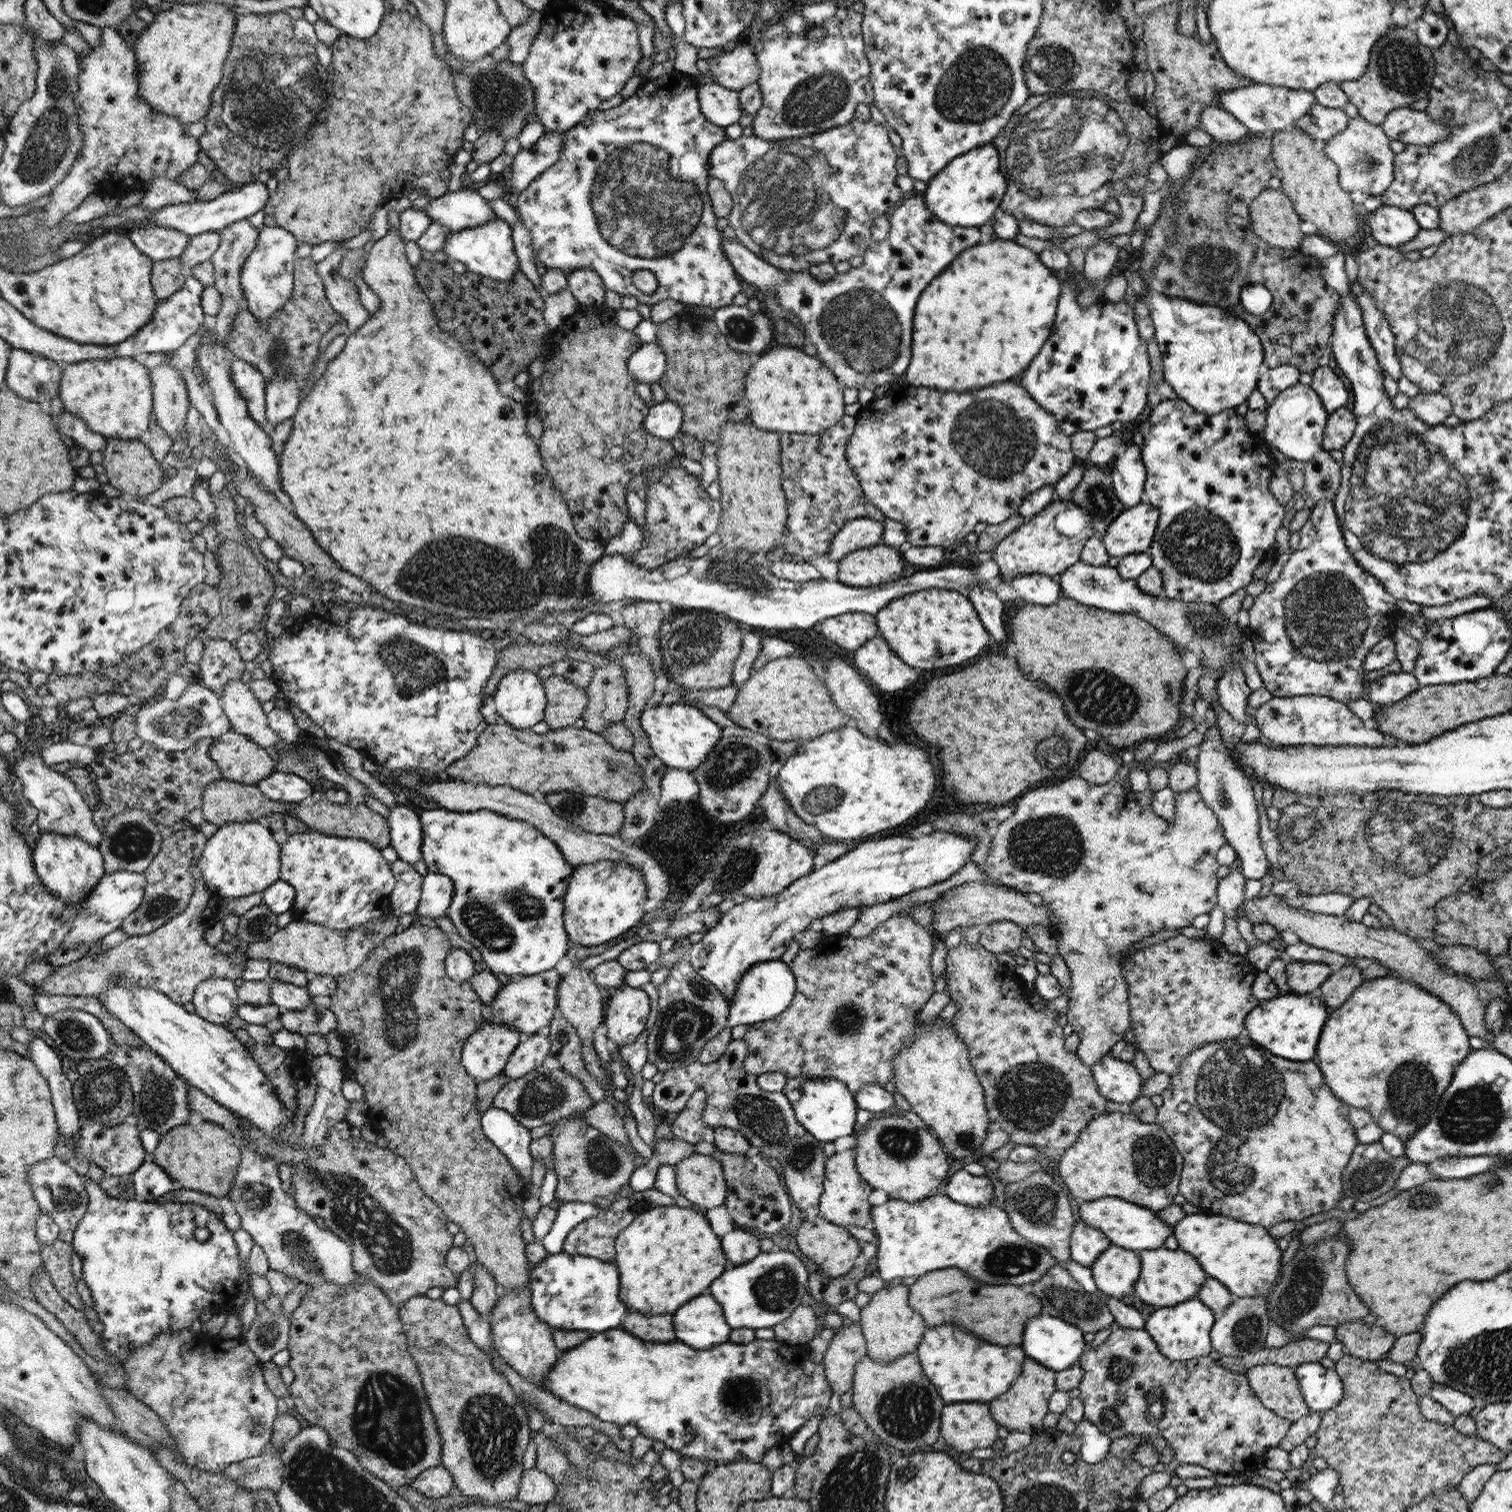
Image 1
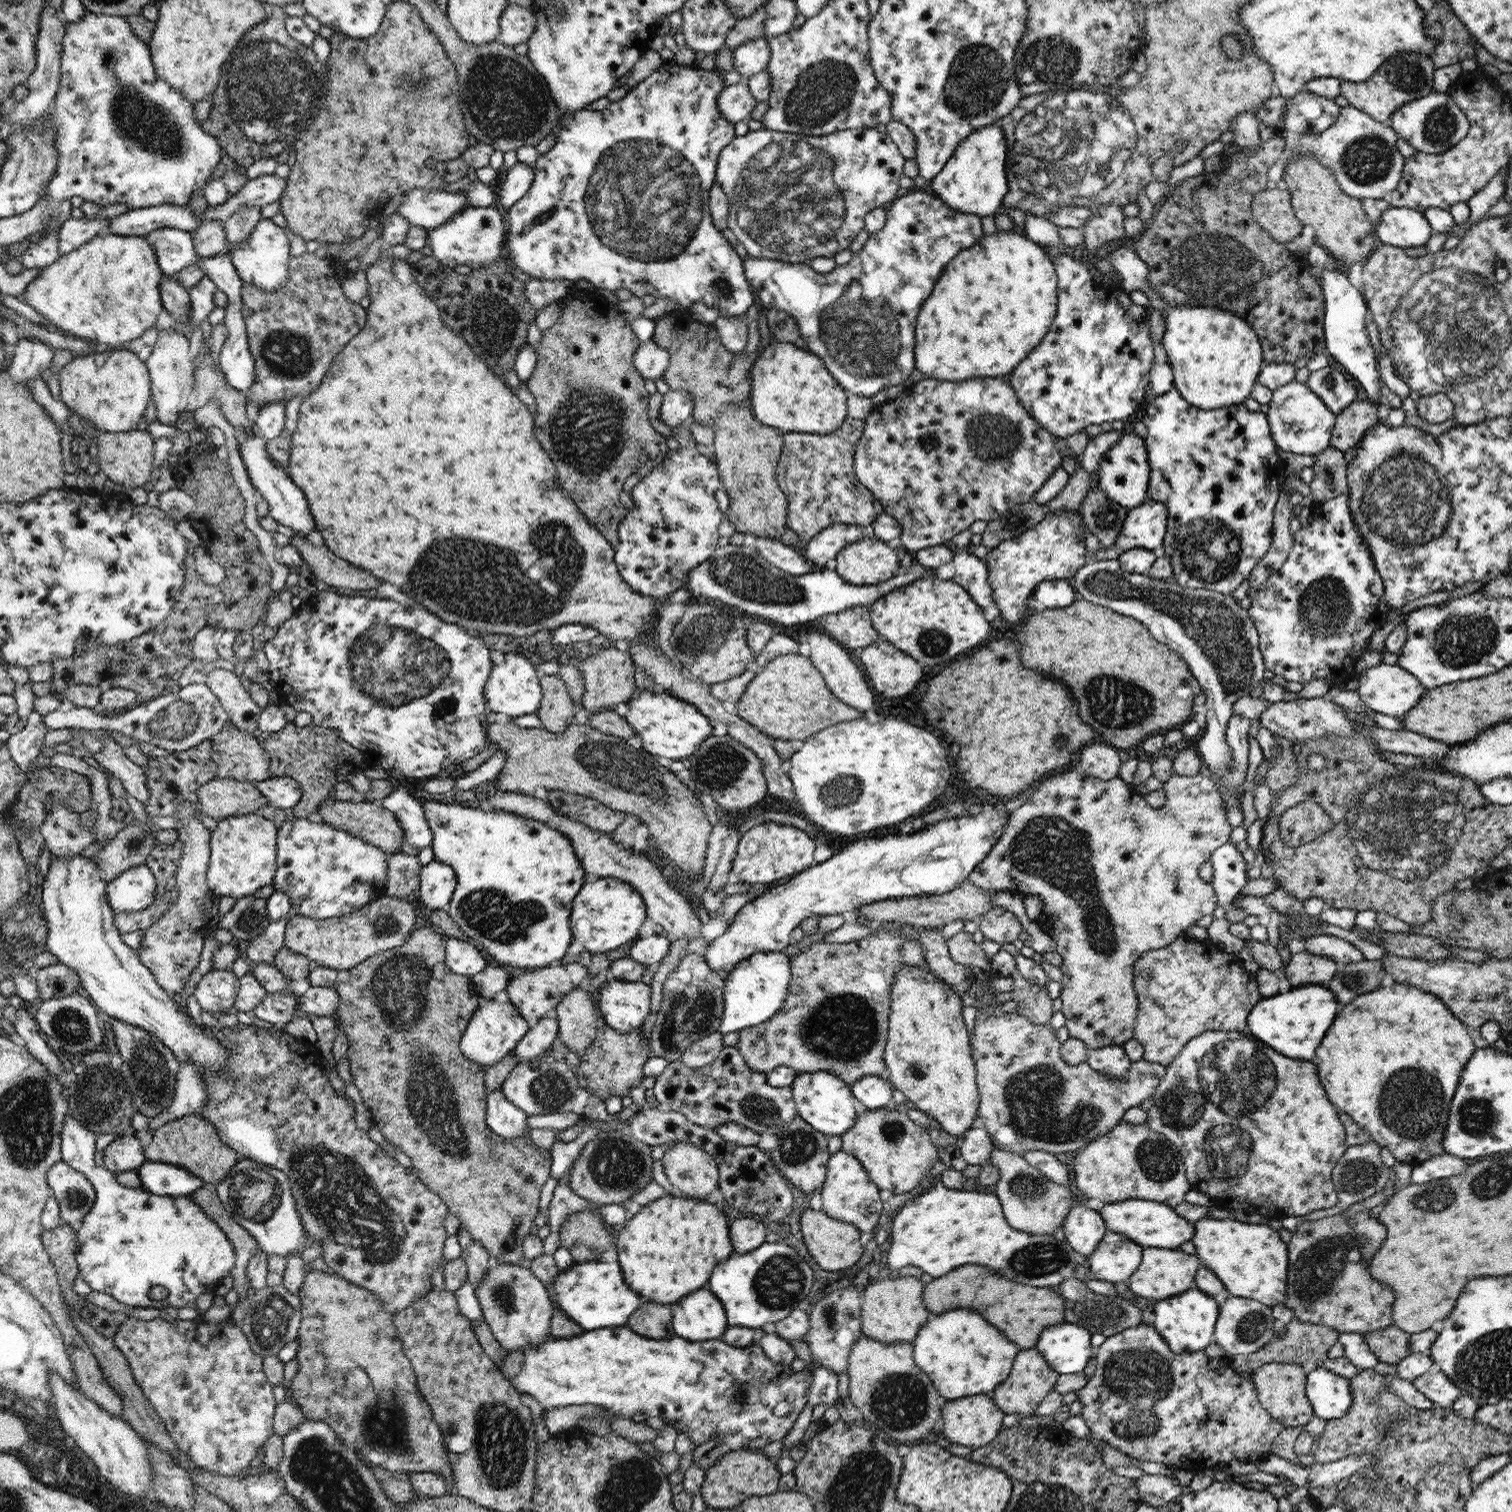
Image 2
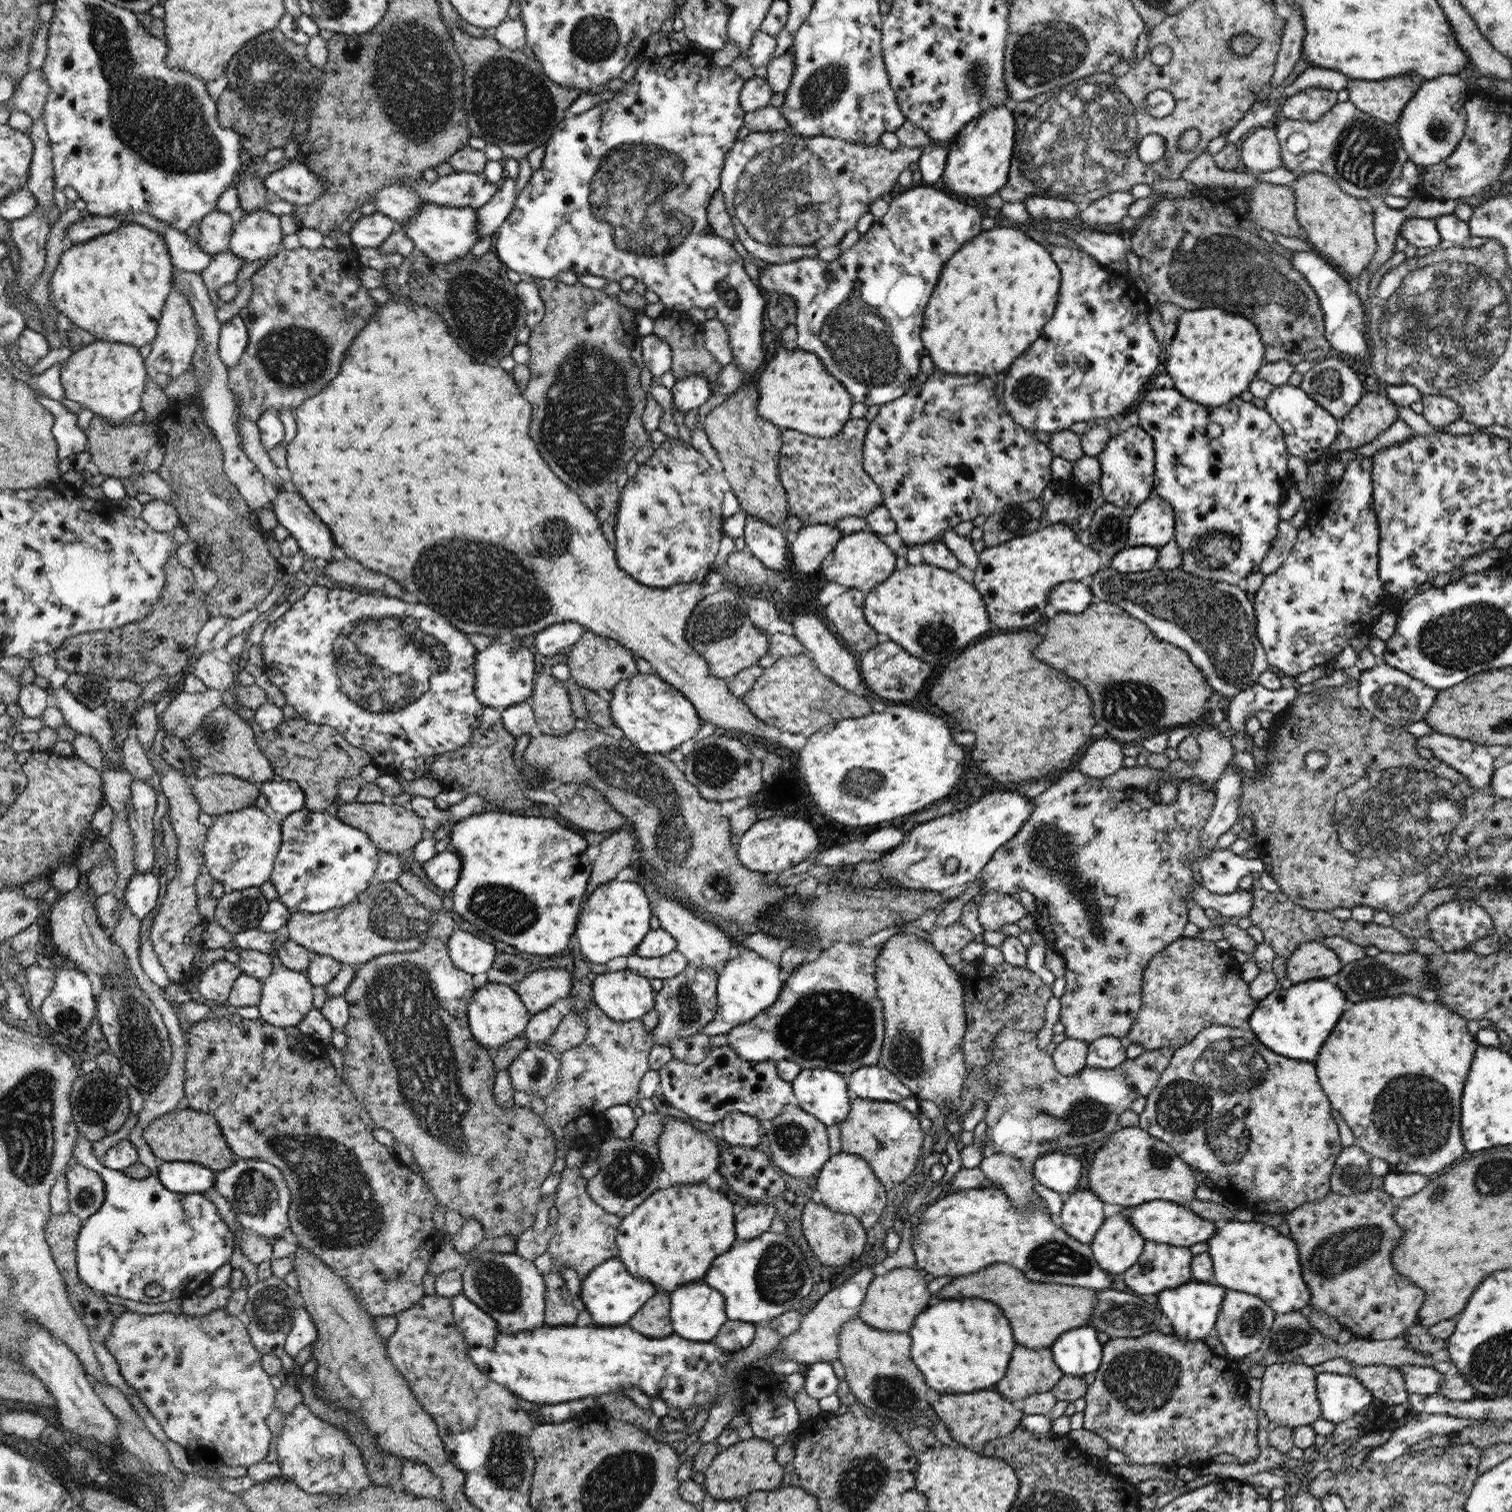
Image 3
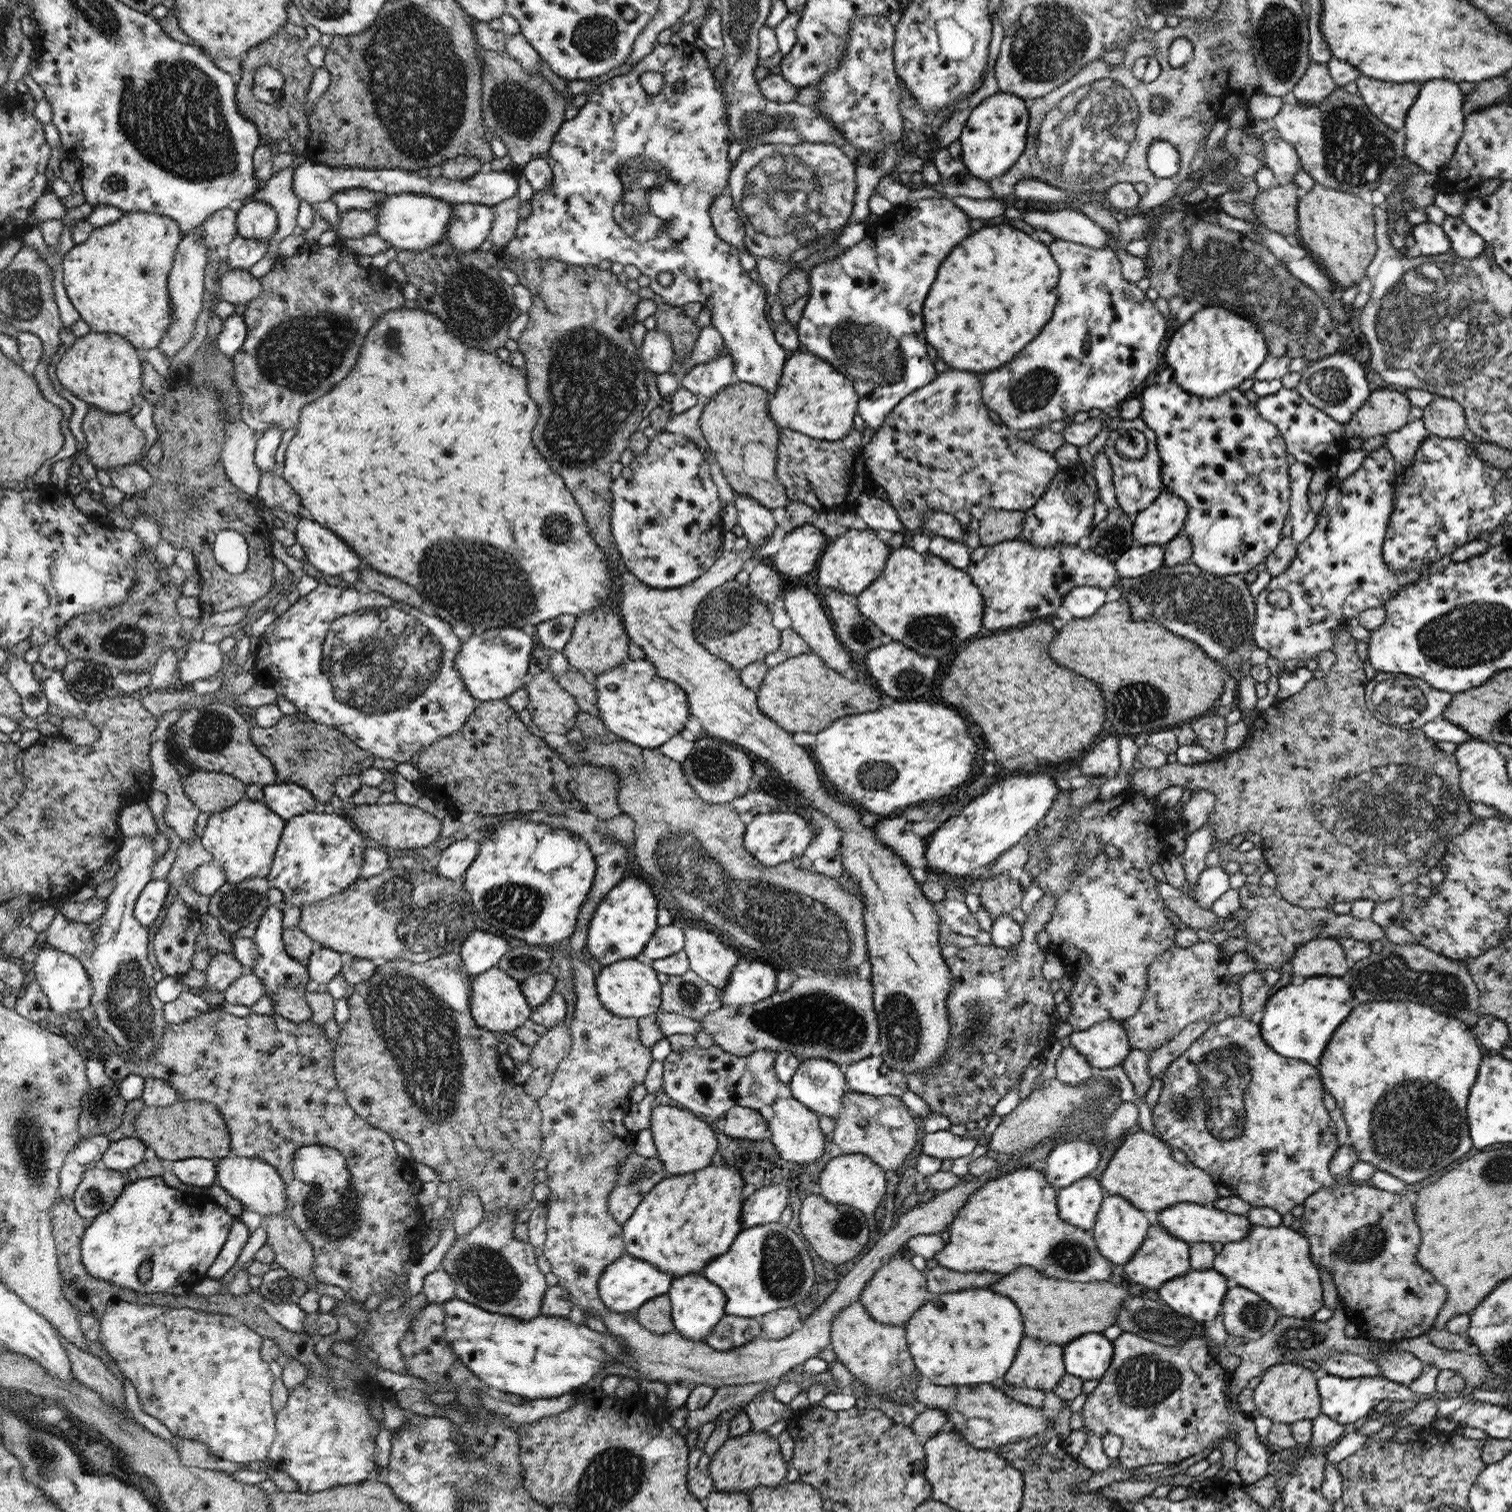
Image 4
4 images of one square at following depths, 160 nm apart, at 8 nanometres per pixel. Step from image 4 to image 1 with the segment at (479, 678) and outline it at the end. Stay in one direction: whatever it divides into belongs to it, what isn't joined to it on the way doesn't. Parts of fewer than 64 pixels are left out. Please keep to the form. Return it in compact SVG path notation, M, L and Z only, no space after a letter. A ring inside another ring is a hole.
M522 668L511 670L501 678L493 694L500 721L527 730L545 719L546 696L540 679L537 673Z

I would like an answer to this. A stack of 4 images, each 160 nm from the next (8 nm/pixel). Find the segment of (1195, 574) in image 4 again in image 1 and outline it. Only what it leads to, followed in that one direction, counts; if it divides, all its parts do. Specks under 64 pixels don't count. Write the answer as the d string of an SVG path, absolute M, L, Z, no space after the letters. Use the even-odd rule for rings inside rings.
M1081 560L1061 572L1056 581L1061 588L1061 596L1075 600L1089 607L1112 612L1130 613L1147 620L1162 634L1165 634L1180 650L1189 650L1200 656L1203 674L1214 670L1218 679L1225 670L1243 668L1242 636L1248 636L1247 628L1237 622L1230 622L1215 607L1214 602L1184 602L1172 598L1158 599L1151 594L1140 592L1135 580L1120 578L1116 567L1092 566ZM1210 706L1208 717L1212 718L1214 725L1205 734L1205 740L1198 746L1198 761L1195 764L1198 772L1197 788L1202 795L1202 801L1211 808L1226 837L1227 844L1232 846L1242 863L1242 874L1247 878L1261 880L1268 873L1269 862L1262 848L1259 835L1260 814L1258 804L1254 796L1253 786L1250 778L1242 771L1242 767L1236 763L1232 751L1222 743L1222 735L1216 723L1215 713Z

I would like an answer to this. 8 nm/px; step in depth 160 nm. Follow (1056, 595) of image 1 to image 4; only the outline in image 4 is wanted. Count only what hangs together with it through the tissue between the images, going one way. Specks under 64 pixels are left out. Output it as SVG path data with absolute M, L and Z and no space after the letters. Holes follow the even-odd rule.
M1077 586L1063 598L1074 619L1092 616L1106 602L1106 591L1093 586Z

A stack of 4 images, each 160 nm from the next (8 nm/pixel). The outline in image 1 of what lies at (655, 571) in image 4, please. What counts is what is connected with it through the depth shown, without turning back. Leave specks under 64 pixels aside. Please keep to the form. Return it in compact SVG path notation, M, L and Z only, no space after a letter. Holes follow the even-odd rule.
M684 467L673 468L657 482L648 484L646 489L645 521L643 544L640 551L627 557L645 569L655 569L660 565L682 558L704 545L702 542L719 530L721 523L720 504L712 499L700 485L700 477L691 475Z

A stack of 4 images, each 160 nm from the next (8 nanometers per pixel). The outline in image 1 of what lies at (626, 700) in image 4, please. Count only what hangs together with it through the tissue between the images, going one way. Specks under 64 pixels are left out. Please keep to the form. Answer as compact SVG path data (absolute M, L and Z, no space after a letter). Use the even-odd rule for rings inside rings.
M669 703L648 706L641 716L642 728L647 732L654 755L666 766L694 772L704 764L717 746L722 728L716 726L702 710L687 703Z

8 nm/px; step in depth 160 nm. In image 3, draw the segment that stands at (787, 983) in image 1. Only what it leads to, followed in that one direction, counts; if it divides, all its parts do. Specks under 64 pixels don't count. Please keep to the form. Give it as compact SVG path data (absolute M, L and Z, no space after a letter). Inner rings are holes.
M753 950L735 952L731 960L726 963L724 971L719 975L719 1012L715 1019L705 1026L703 1033L711 1038L720 1034L726 1036L726 1033L732 1031L739 1024L749 1022L771 1008L783 992L782 986L785 986L786 976L788 974L782 972L776 963L768 960L765 956L760 956Z

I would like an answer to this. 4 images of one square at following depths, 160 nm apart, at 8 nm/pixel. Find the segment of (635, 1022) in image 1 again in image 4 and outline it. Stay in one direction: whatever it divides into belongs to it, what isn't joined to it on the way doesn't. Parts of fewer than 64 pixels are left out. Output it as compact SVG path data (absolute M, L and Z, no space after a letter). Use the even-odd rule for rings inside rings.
M624 959L603 967L600 975L596 977L599 999L610 1012L622 1018L641 1019L655 1015L662 1006L662 983L658 981L658 972L652 965L646 965L638 959Z

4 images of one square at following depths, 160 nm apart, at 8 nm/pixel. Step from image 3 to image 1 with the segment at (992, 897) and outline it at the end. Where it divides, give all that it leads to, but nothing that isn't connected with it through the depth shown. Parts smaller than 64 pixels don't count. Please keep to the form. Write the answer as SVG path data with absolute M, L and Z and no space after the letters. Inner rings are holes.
M1009 920L990 922L981 929L979 943L995 955L1018 949L1026 943L1025 930Z

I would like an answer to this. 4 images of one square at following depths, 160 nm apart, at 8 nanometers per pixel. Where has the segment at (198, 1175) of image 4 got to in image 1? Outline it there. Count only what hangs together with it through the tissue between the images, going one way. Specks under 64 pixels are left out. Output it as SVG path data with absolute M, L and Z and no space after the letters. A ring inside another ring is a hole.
M146 1159L139 1170L132 1174L132 1180L137 1200L150 1201L179 1188L179 1184L150 1159Z

